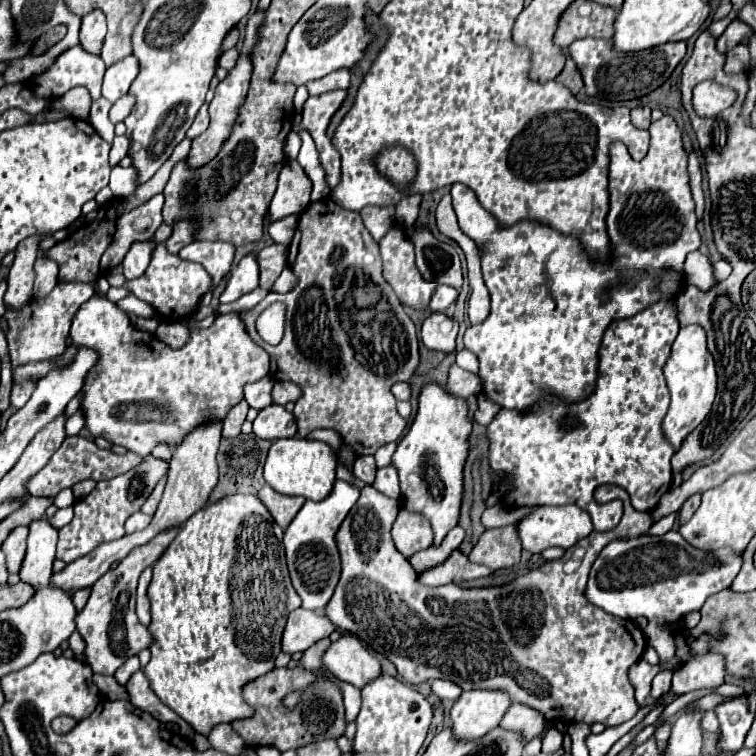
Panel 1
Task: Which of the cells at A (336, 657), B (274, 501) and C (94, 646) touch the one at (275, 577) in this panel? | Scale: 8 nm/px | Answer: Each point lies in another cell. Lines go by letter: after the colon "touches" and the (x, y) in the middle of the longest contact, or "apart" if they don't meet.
A: apart
B: touches (269, 512)
C: touches (167, 547)

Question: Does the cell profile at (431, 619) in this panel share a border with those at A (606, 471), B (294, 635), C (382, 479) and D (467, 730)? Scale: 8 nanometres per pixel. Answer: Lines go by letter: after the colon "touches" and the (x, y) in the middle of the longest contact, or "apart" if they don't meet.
A: touches (616, 499)
B: touches (329, 619)
C: touches (383, 494)
D: touches (491, 689)

